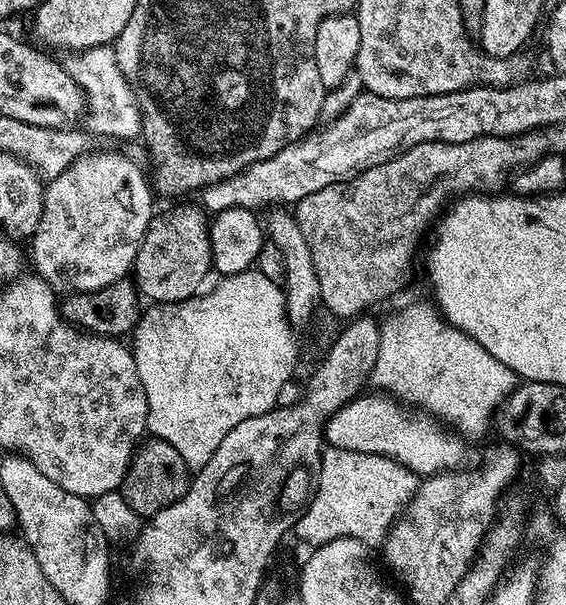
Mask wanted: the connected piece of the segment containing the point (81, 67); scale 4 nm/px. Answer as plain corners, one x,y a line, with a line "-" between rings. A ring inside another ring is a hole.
110,45
94,46
68,58
71,59
65,62
66,72
83,89
86,129
92,135
108,134
111,138
138,139
143,133
143,111
139,108
135,87
127,83
117,64
114,49

